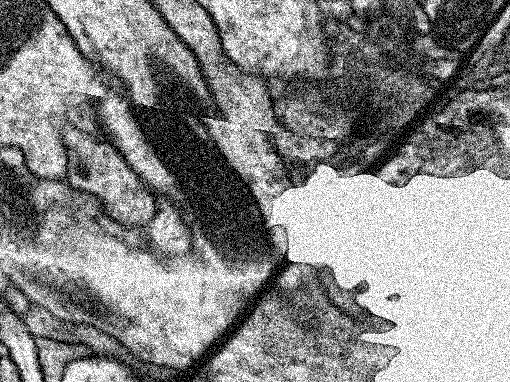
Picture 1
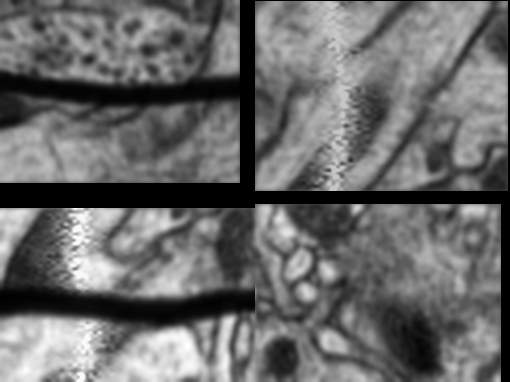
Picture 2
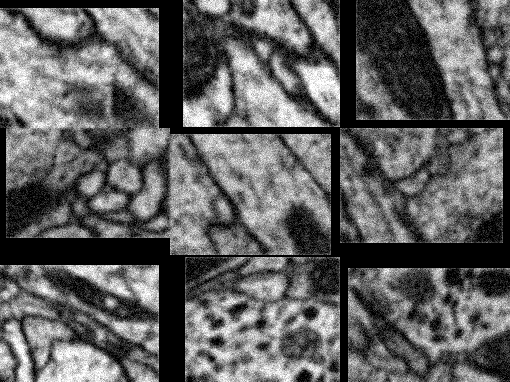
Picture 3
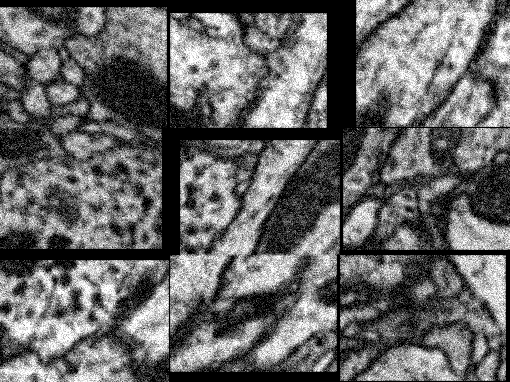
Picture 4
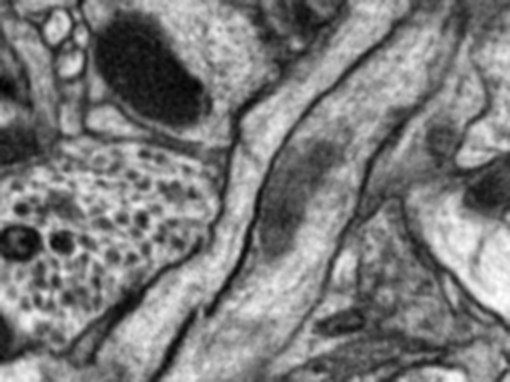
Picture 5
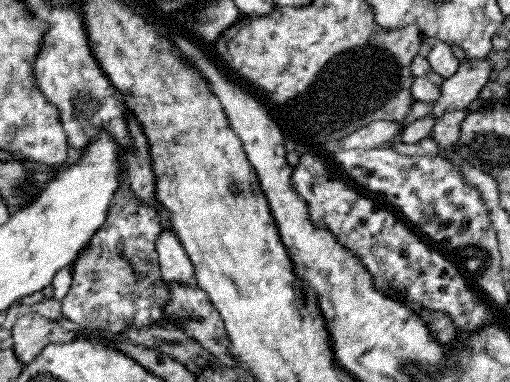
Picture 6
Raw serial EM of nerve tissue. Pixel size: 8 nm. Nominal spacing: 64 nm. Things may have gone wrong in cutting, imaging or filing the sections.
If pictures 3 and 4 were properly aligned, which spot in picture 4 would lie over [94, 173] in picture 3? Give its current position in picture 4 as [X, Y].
[72, 64]

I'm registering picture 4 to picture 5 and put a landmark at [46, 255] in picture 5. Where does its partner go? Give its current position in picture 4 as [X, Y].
[47, 273]

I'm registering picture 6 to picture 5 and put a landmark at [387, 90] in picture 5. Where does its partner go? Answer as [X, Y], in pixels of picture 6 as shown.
[136, 65]

